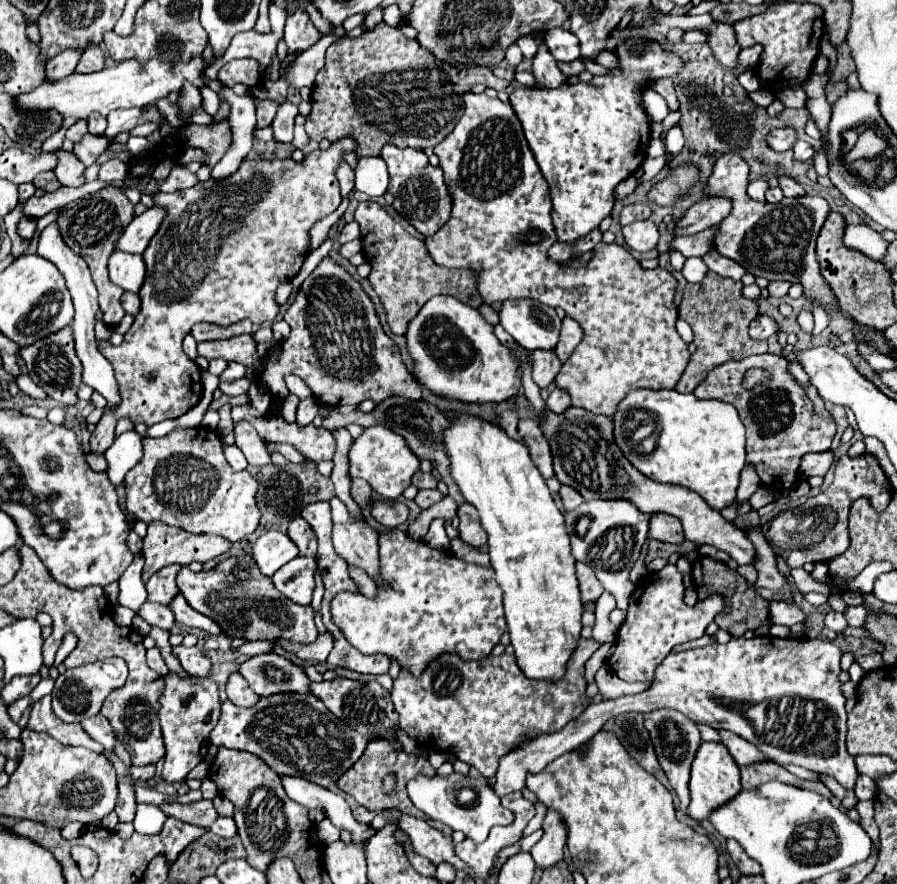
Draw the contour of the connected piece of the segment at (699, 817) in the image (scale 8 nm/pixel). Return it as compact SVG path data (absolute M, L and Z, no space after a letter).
M702 741L702 745L696 753L696 761L692 763L692 777L690 777L690 797L692 797L692 801L688 805L690 817L698 823L706 821L712 811L716 811L718 807L732 801L740 791L742 791L740 769L736 769L736 761L732 761L732 755L728 753L728 749L724 749L722 743Z

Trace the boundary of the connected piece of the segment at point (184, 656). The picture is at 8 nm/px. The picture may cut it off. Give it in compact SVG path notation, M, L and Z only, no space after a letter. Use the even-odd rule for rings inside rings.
M178 645L172 649L172 653L178 657L182 667L186 669L186 673L198 675L198 677L208 677L212 673L212 663L202 649L198 649L198 647L188 649L184 645Z

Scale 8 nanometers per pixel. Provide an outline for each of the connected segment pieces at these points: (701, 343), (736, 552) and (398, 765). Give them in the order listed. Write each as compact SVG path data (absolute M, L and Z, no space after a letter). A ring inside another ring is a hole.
M708 273L700 283L686 285L684 297L680 303L680 317L692 327L694 331L694 345L698 345L696 353L692 355L682 381L674 387L680 393L694 393L694 389L704 381L704 377L718 365L728 361L740 361L748 355L760 355L768 351L766 341L752 341L748 335L748 325L758 315L758 305L750 299L740 295L742 281L724 279L716 273Z
M568 409L562 415L548 413L540 423L544 435L548 435L552 457L554 457L554 473L562 485L576 489L584 499L626 499L632 501L642 513L668 513L682 519L686 539L696 545L712 545L720 551L726 551L738 565L754 565L758 559L754 543L748 535L726 521L718 511L706 505L698 493L690 489L680 489L678 485L660 485L644 477L632 463L626 461L620 447L612 437L612 419L588 413L586 409Z
M374 739L374 741L368 743L364 755L362 755L344 775L338 777L336 785L338 785L344 793L352 795L352 797L354 797L362 807L366 807L368 811L398 809L400 813L410 813L410 815L414 815L414 817L424 819L424 813L420 813L420 811L414 807L414 803L410 801L410 797L408 797L408 793L406 793L406 783L408 783L412 777L416 777L416 775L434 775L434 773L436 773L436 769L428 763L428 759L424 759L424 757L420 757L420 755L410 755L410 753L404 753L404 751L396 751L396 749L392 747L392 743L386 741L386 739ZM390 773L396 775L398 785L396 785L396 791L394 791L392 795L386 795L384 789L382 789L382 779L384 779L386 775L390 775Z

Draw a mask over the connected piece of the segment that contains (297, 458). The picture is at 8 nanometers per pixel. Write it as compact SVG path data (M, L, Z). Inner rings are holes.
M265 442L265 447L268 453L272 453L272 451L280 451L288 461L292 461L292 463L300 463L300 465L304 465L304 463L308 463L308 459L296 449L296 447L292 447L292 445L288 445L288 443L270 443Z

